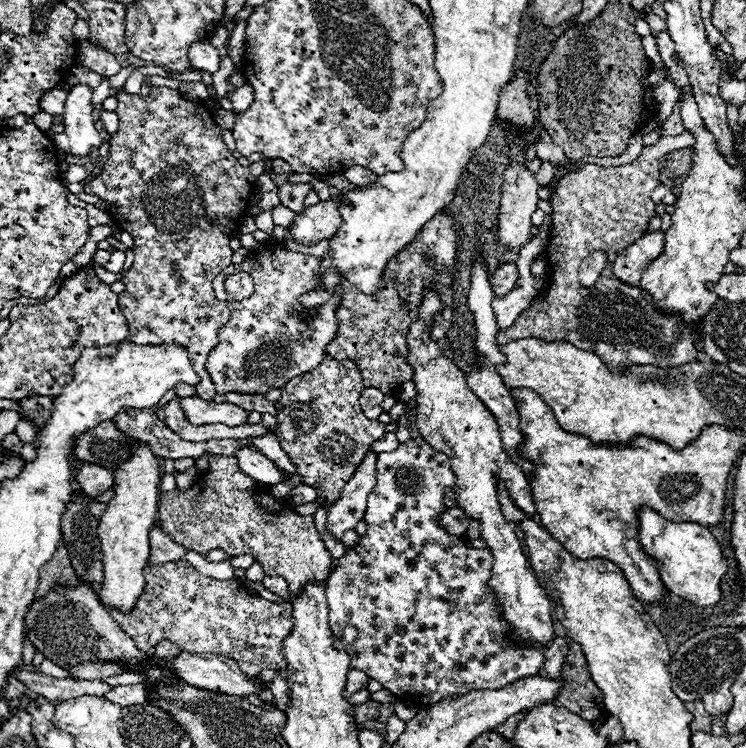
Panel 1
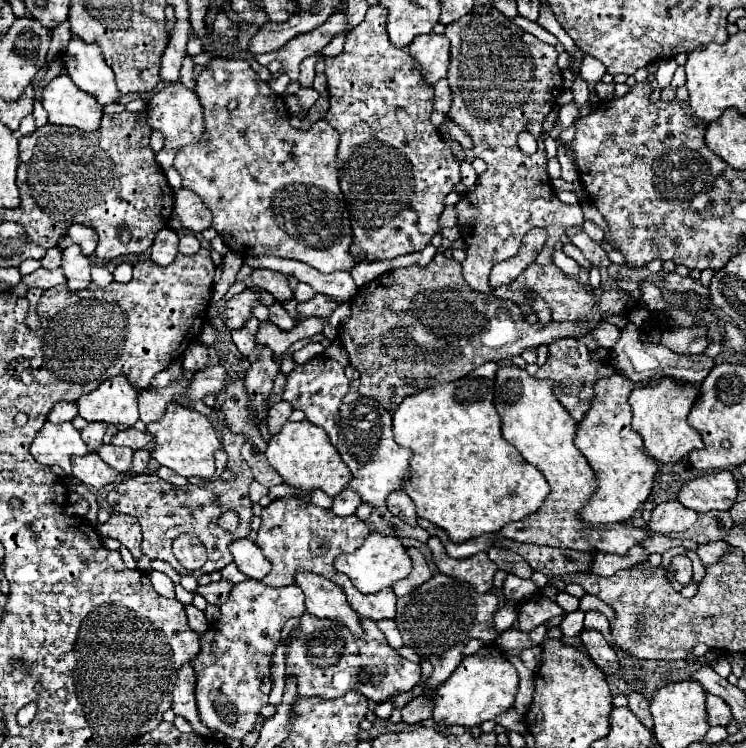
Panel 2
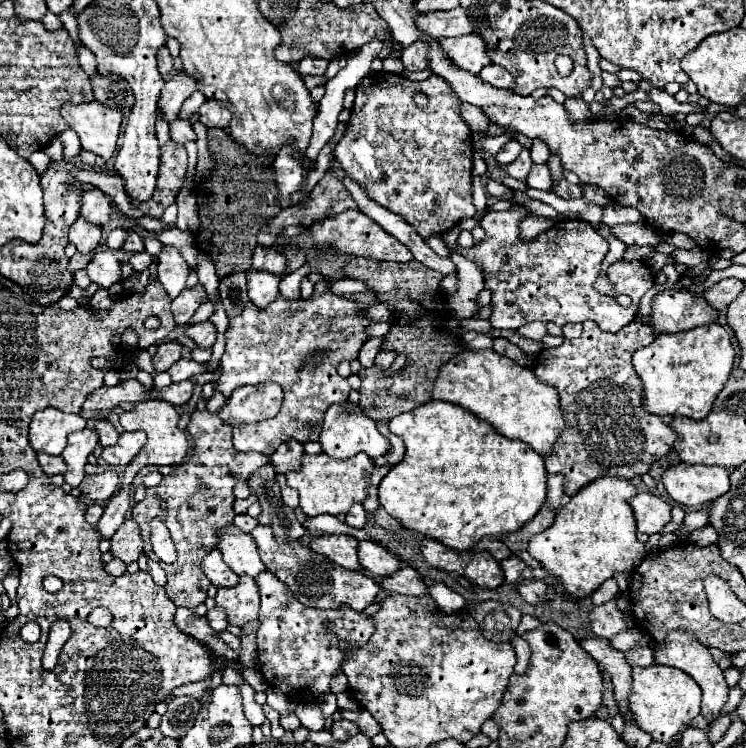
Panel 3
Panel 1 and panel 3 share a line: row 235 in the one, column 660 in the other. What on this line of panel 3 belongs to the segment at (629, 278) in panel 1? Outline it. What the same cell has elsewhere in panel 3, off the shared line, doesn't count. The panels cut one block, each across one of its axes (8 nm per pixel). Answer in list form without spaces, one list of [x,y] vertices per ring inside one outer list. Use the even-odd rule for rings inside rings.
[[[674,632],[670,634],[662,644],[658,644],[658,650],[656,650],[656,662],[658,664],[664,664],[664,666],[674,666],[674,668],[680,668],[684,670],[688,676],[694,678],[694,682],[702,688],[702,716],[714,724],[718,718],[720,718],[720,712],[728,700],[728,692],[730,692],[730,686],[726,684],[724,680],[724,674],[720,670],[720,666],[712,660],[708,648],[704,644],[700,644],[698,640],[694,640],[690,634],[686,632]]]

